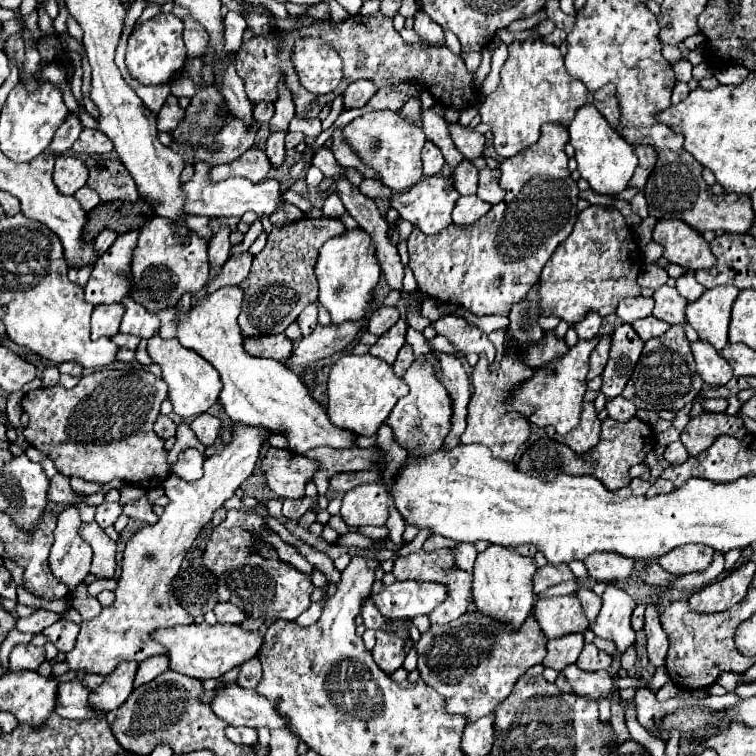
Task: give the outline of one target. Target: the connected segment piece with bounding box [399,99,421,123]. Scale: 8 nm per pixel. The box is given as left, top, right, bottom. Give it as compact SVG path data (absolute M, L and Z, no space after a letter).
M411 99L399 113L405 113L405 115L407 115L407 121L409 121L409 123L415 123L419 109L421 109L421 101L419 101L419 99Z

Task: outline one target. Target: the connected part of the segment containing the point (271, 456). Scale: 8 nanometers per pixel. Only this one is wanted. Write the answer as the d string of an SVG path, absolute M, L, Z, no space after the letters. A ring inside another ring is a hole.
M271 447L261 461L261 469L265 471L269 487L281 499L299 499L305 497L305 483L313 479L317 463L303 455L293 455L293 451Z

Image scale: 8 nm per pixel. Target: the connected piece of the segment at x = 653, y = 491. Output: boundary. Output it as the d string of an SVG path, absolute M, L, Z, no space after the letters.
M657 479L655 481L655 485L651 485L651 489L647 491L647 495L645 497L655 497L655 495L665 495L665 493L671 493L675 487L673 487L673 483L671 481L665 481L665 479Z

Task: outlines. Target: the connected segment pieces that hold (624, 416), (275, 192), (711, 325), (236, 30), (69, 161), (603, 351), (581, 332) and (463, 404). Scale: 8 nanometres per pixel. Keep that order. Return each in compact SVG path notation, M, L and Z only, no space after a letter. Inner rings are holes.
M619 395L619 397L615 397L615 399L611 399L607 403L607 411L609 411L609 417L613 417L615 421L621 421L623 423L623 421L629 421L629 419L635 417L637 407L631 401L627 401L627 399L623 399Z
M197 161L195 163L195 175L183 183L183 191L187 193L185 211L191 215L205 215L205 217L241 217L245 211L255 211L261 215L271 215L279 203L285 203L279 191L277 181L263 181L263 183L251 183L243 177L229 177L223 181L211 181L209 179L209 163Z
M717 285L707 289L699 299L687 305L687 321L699 333L701 341L711 343L715 349L723 349L727 341L731 305L739 289L733 285Z
M229 11L225 15L225 59L229 59L229 55L237 53L241 47L241 39L243 39L243 31L247 29L245 17L237 11Z
M57 157L55 169L53 169L53 183L59 193L73 195L77 189L81 189L87 181L87 167L77 157Z
M601 335L597 347L591 353L591 369L589 369L587 379L593 379L593 377L603 373L603 367L605 367L607 357L609 357L609 345L611 345L611 337L609 335Z
M589 313L583 321L575 323L575 331L579 339L593 339L599 333L601 327L601 315L597 313Z
M435 353L435 357L440 363L436 376L447 389L453 403L451 433L445 439L445 447L455 447L467 426L467 408L471 398L470 379L455 355Z

